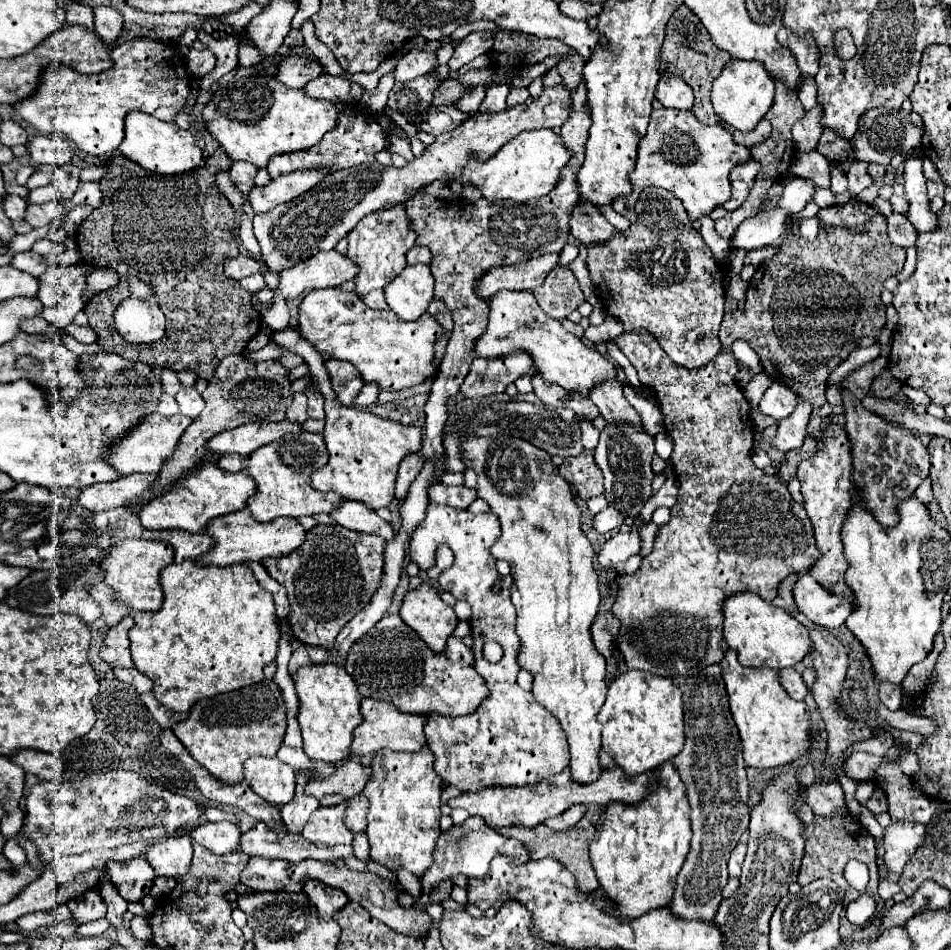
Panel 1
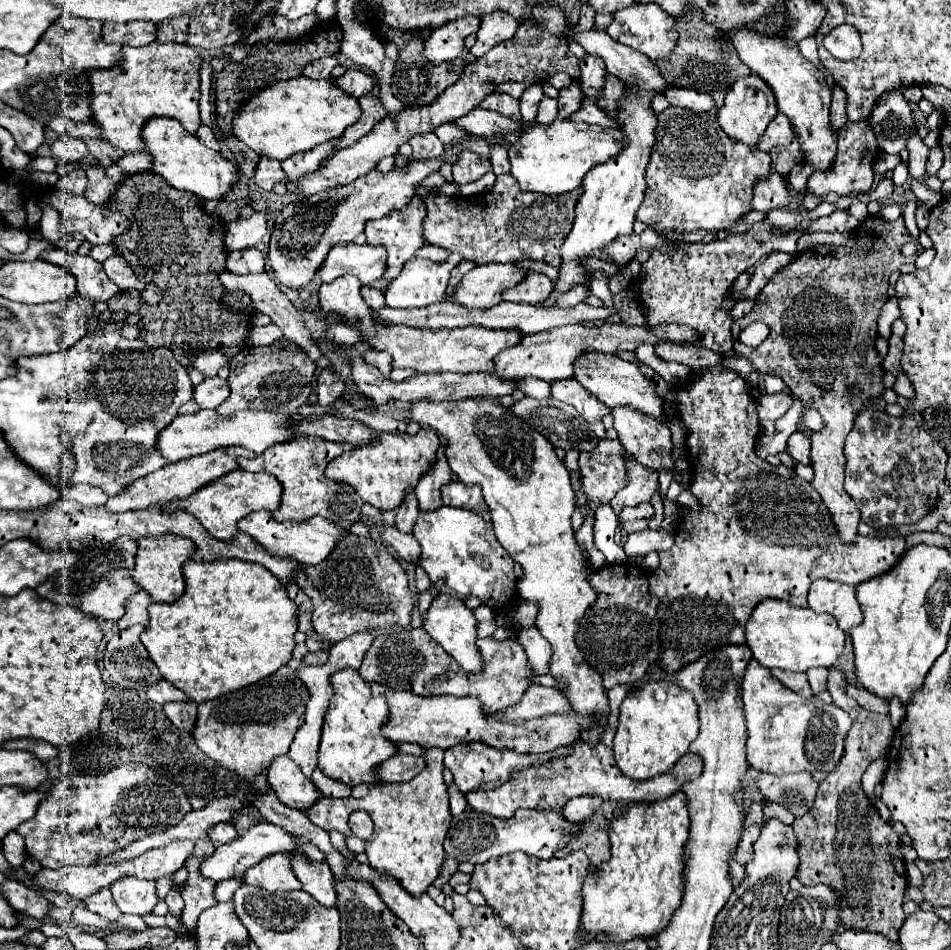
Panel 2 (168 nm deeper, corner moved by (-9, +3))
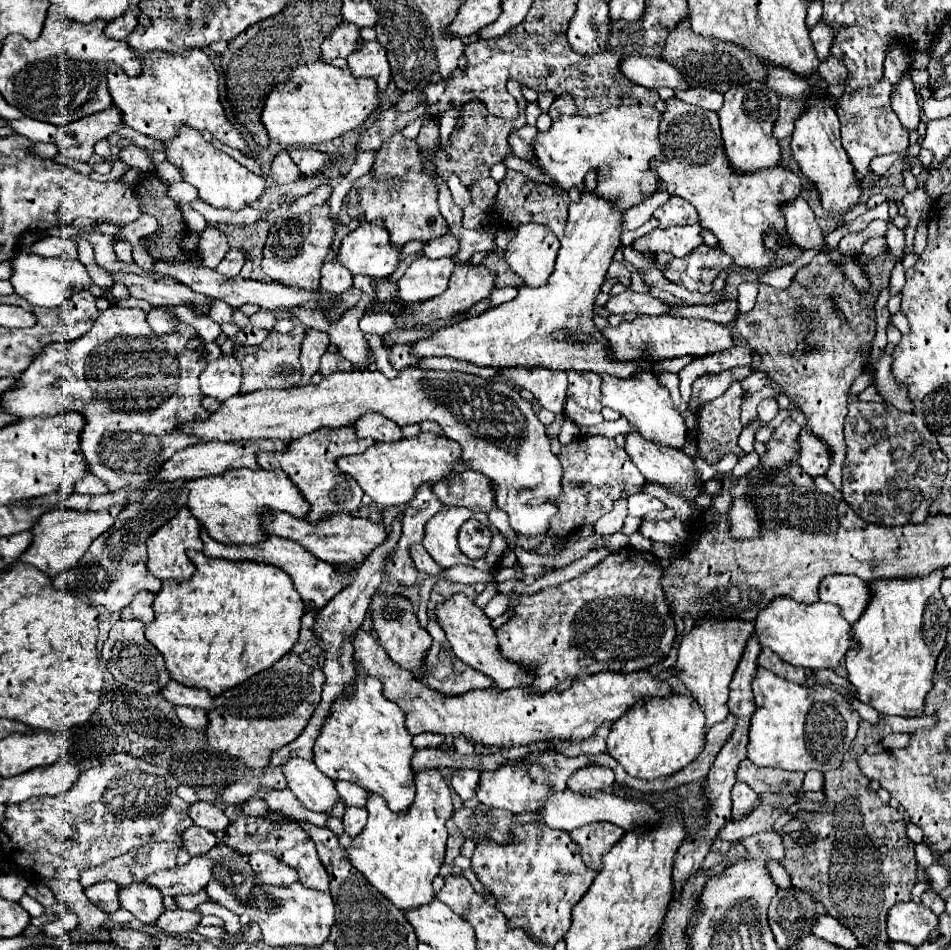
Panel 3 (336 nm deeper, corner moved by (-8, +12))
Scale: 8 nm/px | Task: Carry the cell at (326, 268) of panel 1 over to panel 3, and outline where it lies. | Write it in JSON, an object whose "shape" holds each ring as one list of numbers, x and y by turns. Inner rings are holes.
{"shape":[[383,220,363,222,343,238,341,252,335,260,351,272,383,278,397,270,401,250,391,244]]}

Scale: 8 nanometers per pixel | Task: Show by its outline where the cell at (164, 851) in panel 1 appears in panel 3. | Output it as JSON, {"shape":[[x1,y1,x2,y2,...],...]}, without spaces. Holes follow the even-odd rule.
{"shape":[[149,842,141,848,131,850,125,856,113,858,93,870,83,870,81,884,83,884,83,888,87,888,87,886,93,886,95,882,113,880,121,886,129,886,129,874,137,882,139,878,151,876,157,870,175,868,177,866,177,852,179,852,179,844]]}

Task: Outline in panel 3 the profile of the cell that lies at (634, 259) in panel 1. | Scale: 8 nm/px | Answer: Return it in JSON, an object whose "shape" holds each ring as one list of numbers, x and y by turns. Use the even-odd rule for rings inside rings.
{"shape":[[705,244,685,258,675,258,661,252,655,254,655,260,659,264,669,264,669,270,665,270,665,278,679,286,685,286,687,290,697,290,703,294,711,292,711,284,719,276,719,272,731,266,731,258,725,256,719,246,709,248]]}

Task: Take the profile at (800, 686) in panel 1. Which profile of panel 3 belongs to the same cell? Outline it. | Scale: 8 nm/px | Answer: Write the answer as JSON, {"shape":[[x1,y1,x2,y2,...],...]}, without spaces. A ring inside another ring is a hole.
{"shape":[[763,648,759,658,757,658,757,664,761,668,767,668,771,670,773,674,785,678,785,680,791,680,791,682,797,682,797,684,805,684,807,680,807,674,803,668,797,668,797,666,791,666,787,662,783,662,775,652,769,652,769,648]]}

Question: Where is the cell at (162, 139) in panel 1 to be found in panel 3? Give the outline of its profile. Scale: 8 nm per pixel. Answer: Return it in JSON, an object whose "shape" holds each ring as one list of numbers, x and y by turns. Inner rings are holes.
{"shape":[[183,126,179,130,179,136,167,142,167,160,181,170,183,180,195,186,199,192,199,198,213,208,241,210,249,206,251,202,255,202,267,188,263,178,243,168,229,154,217,150,211,142,205,142,203,136,189,126]]}

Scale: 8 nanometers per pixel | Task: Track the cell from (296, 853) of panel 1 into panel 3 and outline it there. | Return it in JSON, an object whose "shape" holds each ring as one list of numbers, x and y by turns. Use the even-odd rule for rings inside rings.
{"shape":[[195,856,189,864,147,876,143,882,159,888,163,896,197,894,213,876,213,864,207,856]]}

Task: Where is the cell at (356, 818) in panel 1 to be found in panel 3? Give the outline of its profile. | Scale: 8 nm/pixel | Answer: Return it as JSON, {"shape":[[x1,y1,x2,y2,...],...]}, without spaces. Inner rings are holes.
{"shape":[[345,808,343,814,343,828,345,832,355,838,367,824,367,810,365,808]]}

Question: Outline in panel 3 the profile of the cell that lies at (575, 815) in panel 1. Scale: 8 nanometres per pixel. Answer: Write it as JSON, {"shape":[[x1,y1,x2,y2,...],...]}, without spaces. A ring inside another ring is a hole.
{"shape":[[589,764,585,768,579,768,567,782,569,790,577,794,593,794,609,788,615,782,615,774,611,768]]}

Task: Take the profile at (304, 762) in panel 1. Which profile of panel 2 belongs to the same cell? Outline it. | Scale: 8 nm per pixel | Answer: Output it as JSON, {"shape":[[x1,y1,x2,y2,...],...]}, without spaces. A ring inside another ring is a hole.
{"shape":[[318,767,312,773,312,781,324,797,350,797,350,787,346,783,334,781,332,777,326,777,322,773,322,769,318,769]]}

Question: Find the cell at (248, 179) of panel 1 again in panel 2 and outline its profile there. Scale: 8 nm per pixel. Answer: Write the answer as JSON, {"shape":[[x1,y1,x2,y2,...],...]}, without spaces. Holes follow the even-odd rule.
{"shape":[[262,157,258,167,256,167,256,175,254,175,254,181,260,189,264,191,272,191,272,185,278,183,278,181,286,181,286,173,282,171,280,163,276,159,270,159,270,157]]}

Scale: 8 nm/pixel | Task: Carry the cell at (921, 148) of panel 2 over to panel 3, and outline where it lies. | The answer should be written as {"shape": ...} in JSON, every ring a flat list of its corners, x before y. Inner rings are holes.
{"shape":[[905,70,901,84,897,84,897,88,893,88,891,108,907,130,915,130,919,126,921,110,919,110,919,102,917,102,917,90,911,80,911,70]]}

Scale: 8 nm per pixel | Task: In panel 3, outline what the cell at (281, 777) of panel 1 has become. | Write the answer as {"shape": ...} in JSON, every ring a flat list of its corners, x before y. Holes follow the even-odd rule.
{"shape":[[291,758,285,764,283,774,289,788,307,810,331,814,337,806,339,792,335,790,335,782,327,778,311,760]]}

